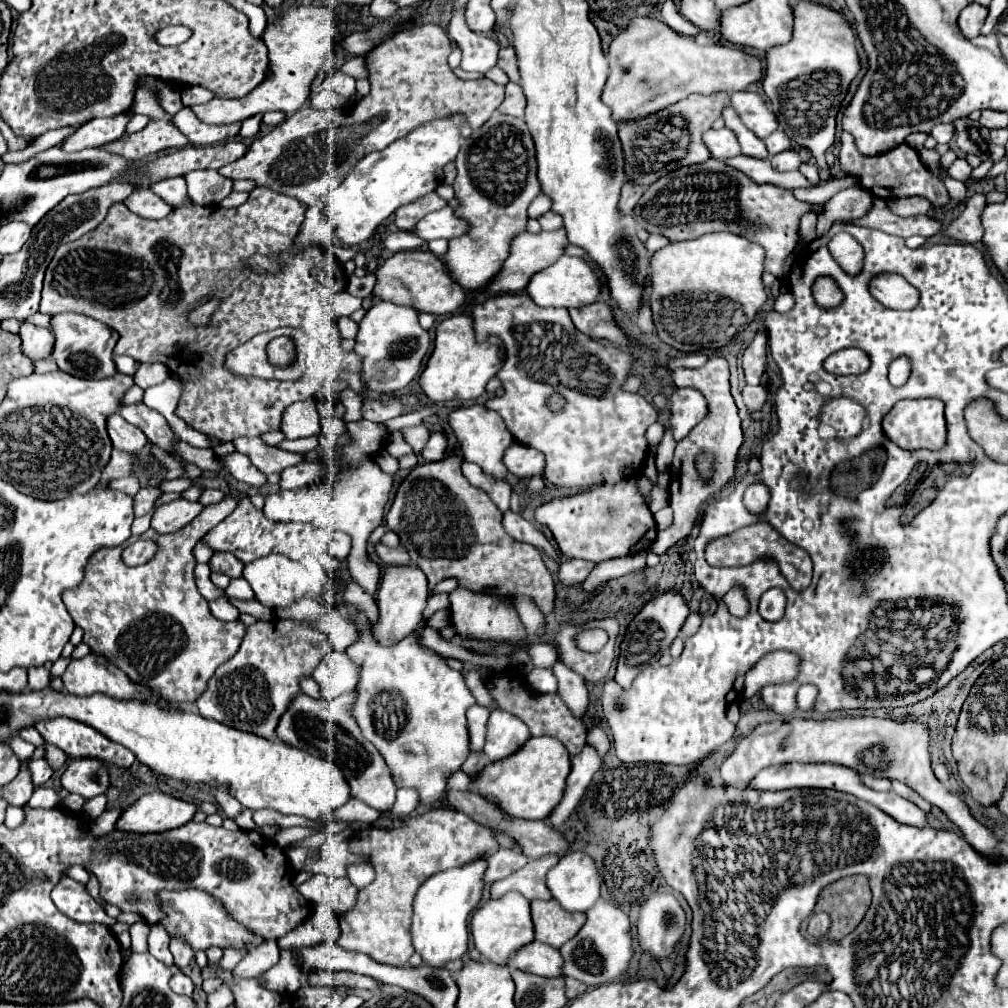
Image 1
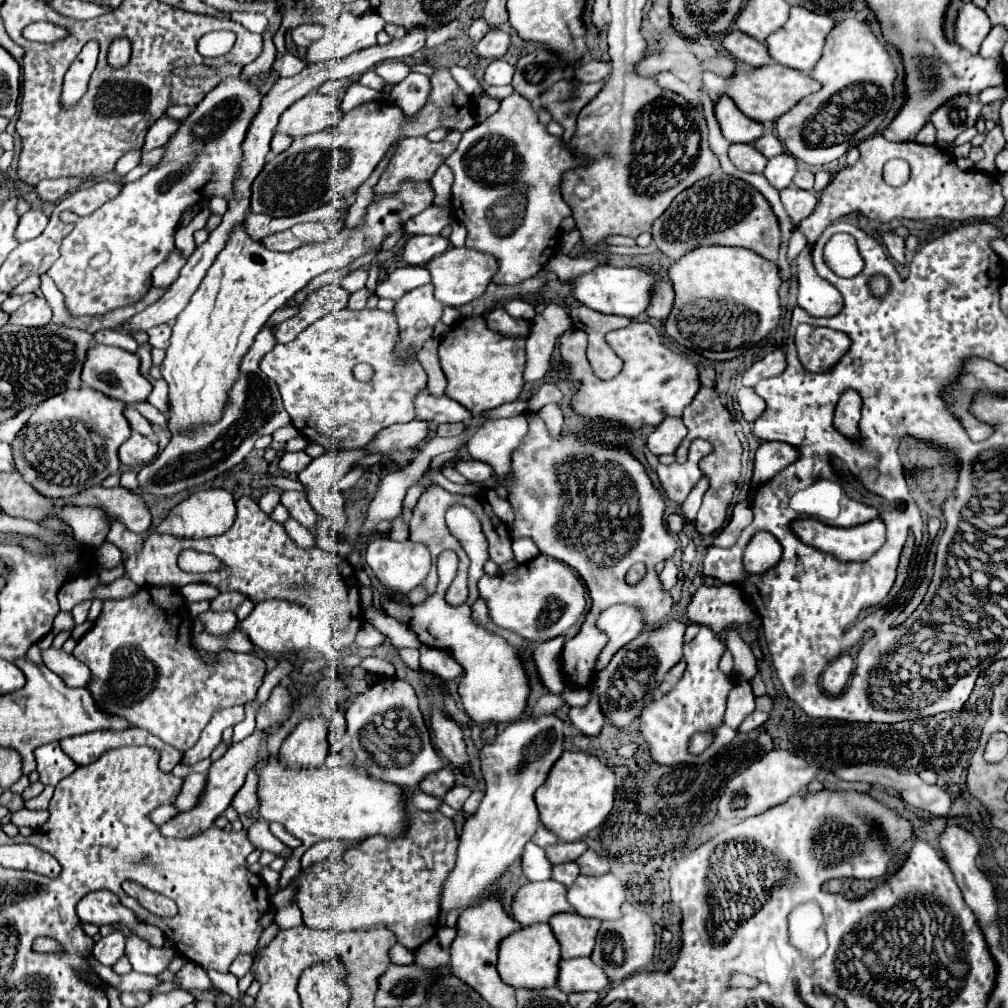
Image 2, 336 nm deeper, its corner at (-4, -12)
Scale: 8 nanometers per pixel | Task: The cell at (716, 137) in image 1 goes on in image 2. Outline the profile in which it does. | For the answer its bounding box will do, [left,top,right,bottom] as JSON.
[729,143,767,173]

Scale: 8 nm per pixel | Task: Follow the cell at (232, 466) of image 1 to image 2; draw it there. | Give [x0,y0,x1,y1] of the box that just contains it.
[147,379,169,414]

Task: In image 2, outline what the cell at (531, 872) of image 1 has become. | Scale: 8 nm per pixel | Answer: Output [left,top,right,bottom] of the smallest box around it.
[513,881,575,925]

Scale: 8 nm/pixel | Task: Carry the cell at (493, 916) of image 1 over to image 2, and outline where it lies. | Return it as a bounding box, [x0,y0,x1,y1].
[497,923,561,989]

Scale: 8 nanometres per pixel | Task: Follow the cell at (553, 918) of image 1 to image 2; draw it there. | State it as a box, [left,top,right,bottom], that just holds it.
[549,913,601,959]

